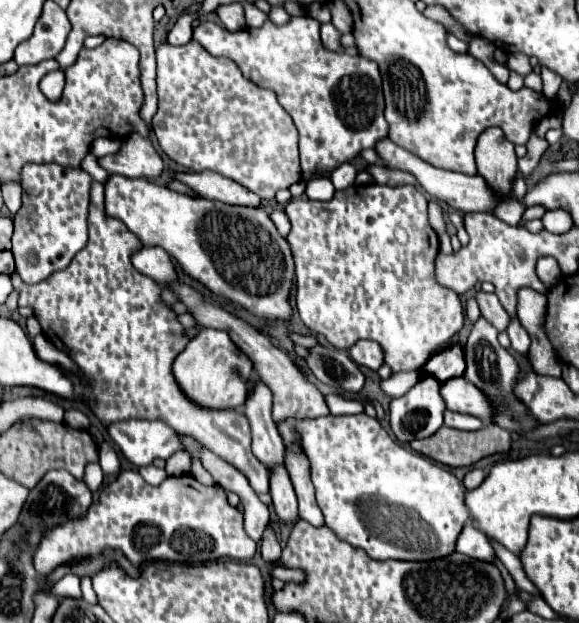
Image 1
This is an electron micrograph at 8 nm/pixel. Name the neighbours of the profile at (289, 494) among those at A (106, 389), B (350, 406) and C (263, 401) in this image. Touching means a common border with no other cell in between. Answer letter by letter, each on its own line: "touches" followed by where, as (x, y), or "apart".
A: touches (268, 480)
B: apart
C: touches (274, 465)

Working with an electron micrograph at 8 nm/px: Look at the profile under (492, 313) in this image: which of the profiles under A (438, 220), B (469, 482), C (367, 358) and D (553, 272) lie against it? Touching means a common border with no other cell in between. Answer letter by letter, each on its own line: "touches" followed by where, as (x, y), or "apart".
A: apart
B: apart
C: apart
D: apart

